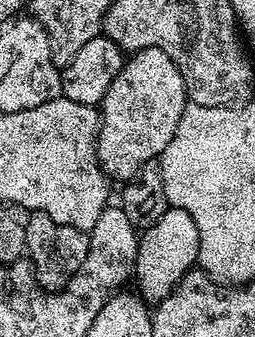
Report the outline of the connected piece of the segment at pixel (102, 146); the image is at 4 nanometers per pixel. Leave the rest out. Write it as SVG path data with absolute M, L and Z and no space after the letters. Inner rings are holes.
M151 47L135 52L114 77L103 102L98 107L101 124L96 132L96 162L109 180L133 179L142 169L142 165L159 160L166 145L170 145L170 137L174 137L174 129L178 129L178 121L187 103L188 94L184 88L182 73L178 65L174 65L174 61L170 61L170 57L162 53L162 49Z

